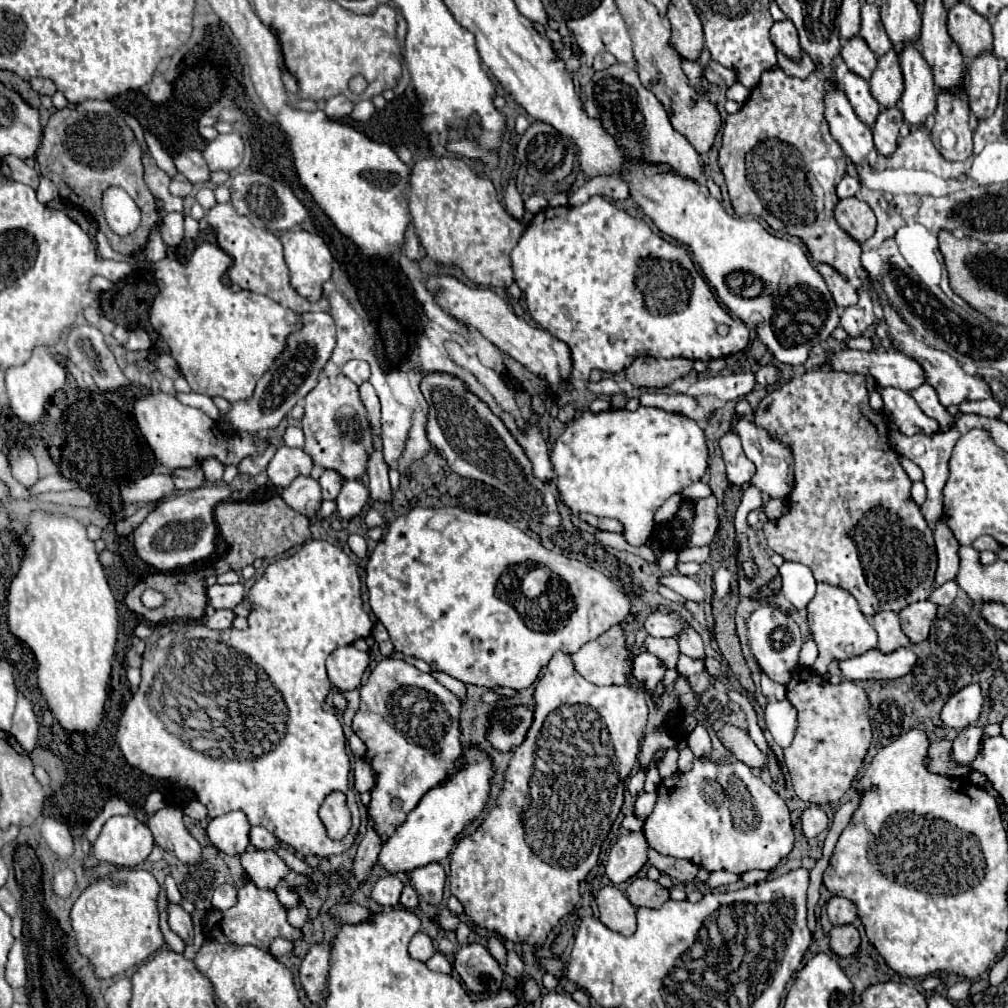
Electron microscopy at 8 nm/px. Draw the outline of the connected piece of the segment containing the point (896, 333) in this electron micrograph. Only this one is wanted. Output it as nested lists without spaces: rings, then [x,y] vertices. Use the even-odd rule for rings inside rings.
[[[885,303],[883,305],[883,317],[885,317],[885,323],[889,325],[889,335],[891,335],[891,341],[893,341],[893,347],[897,347],[897,341],[903,343],[903,353],[917,359],[921,363],[921,367],[925,369],[925,375],[927,375],[927,383],[937,389],[937,395],[939,395],[939,401],[947,407],[947,405],[961,405],[963,401],[977,401],[977,399],[989,399],[991,397],[991,389],[987,385],[987,381],[979,375],[969,375],[963,371],[963,367],[957,363],[955,357],[951,357],[949,353],[945,351],[939,351],[939,349],[933,349],[929,347],[923,339],[917,339],[913,329],[899,317],[899,313],[889,305]]]

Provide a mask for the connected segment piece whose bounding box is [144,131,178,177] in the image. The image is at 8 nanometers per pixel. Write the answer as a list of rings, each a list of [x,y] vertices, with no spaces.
[[[144,131],[144,138],[147,143],[149,152],[156,161],[156,164],[170,177],[177,174],[171,154],[161,145],[161,142],[149,132]]]

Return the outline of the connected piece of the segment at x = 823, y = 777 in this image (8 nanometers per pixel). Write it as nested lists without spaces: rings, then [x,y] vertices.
[[[797,669],[787,685],[787,699],[797,709],[795,737],[785,749],[785,765],[795,793],[805,803],[837,803],[853,785],[871,747],[867,695],[863,687],[853,681],[833,685],[817,673],[805,677],[803,669]]]

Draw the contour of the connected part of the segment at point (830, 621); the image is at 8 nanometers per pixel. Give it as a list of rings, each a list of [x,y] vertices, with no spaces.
[[[817,583],[817,593],[811,599],[811,603],[807,605],[807,623],[809,623],[815,643],[819,647],[819,657],[813,665],[813,669],[819,675],[827,673],[827,665],[833,659],[843,661],[843,659],[857,657],[857,655],[877,647],[877,633],[875,633],[873,625],[861,613],[857,599],[841,587],[835,587],[829,583]]]

